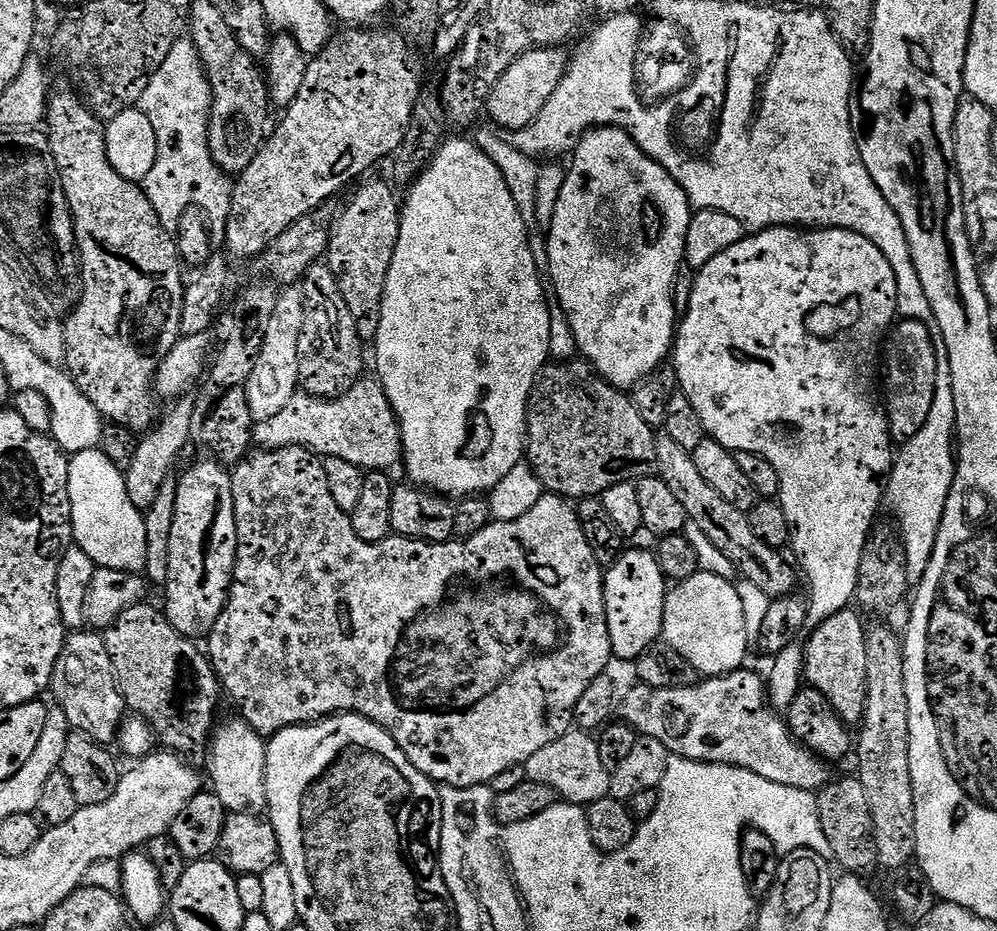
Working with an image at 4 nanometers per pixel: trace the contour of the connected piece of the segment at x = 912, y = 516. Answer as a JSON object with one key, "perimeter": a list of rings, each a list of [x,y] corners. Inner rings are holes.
{"perimeter":[[[940,354],[936,357],[936,381],[934,382],[934,406],[926,426],[910,438],[910,442],[899,445],[894,456],[892,471],[886,481],[887,491],[892,496],[892,508],[896,511],[898,531],[904,537],[908,555],[908,571],[922,574],[938,538],[942,514],[946,510],[948,495],[956,477],[956,407],[954,406],[954,386],[950,374],[950,358]]]}

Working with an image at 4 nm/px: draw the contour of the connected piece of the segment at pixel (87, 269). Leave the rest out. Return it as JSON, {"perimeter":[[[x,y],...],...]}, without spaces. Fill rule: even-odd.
{"perimeter":[[[68,90],[56,92],[49,101],[46,117],[48,146],[71,208],[76,249],[80,256],[81,296],[71,309],[70,318],[64,320],[68,350],[66,364],[76,385],[84,391],[86,398],[90,398],[105,421],[113,420],[140,434],[151,429],[154,424],[152,419],[156,416],[158,403],[154,395],[156,373],[182,337],[181,320],[186,287],[182,274],[184,268],[175,235],[162,226],[161,218],[143,187],[133,180],[122,178],[114,170],[106,154],[105,123],[102,120],[100,122],[81,97],[77,96]],[[150,258],[158,258],[158,266],[150,266]]]}

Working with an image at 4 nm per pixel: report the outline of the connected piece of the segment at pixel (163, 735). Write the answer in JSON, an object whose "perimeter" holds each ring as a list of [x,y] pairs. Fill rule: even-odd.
{"perimeter":[[[151,603],[136,604],[112,621],[103,633],[106,650],[112,659],[112,668],[117,671],[117,682],[129,709],[137,708],[139,715],[148,721],[165,749],[179,754],[202,753],[209,747],[214,732],[212,719],[216,716],[216,703],[222,700],[220,680],[212,668],[212,662],[203,651],[195,648],[193,641],[183,636],[159,607],[151,608]]]}

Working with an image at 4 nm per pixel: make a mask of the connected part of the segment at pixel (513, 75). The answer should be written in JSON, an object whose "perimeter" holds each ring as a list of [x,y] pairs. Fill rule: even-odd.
{"perimeter":[[[555,47],[537,48],[513,63],[486,100],[486,112],[488,108],[493,125],[501,124],[496,126],[504,130],[525,129],[536,119],[566,71],[566,56],[562,52]]]}

